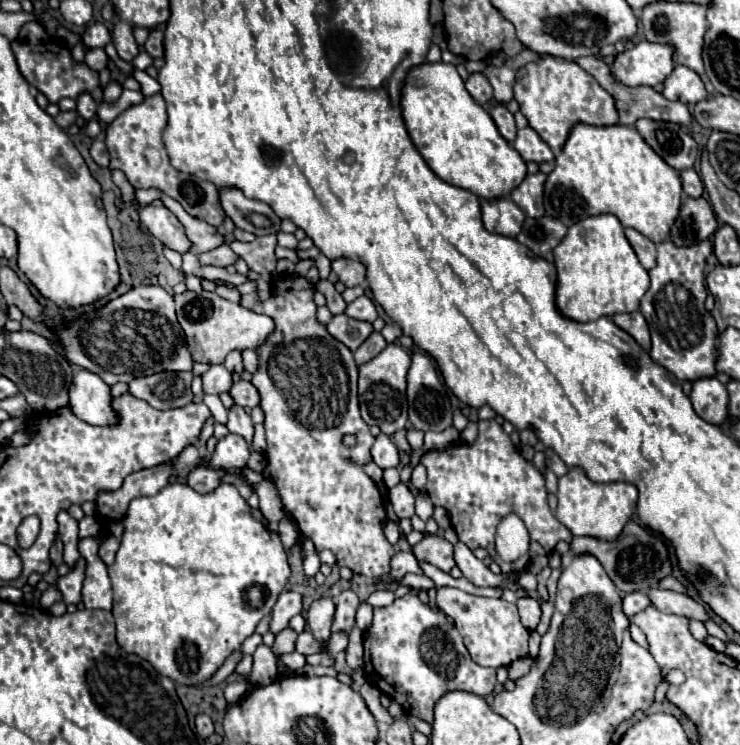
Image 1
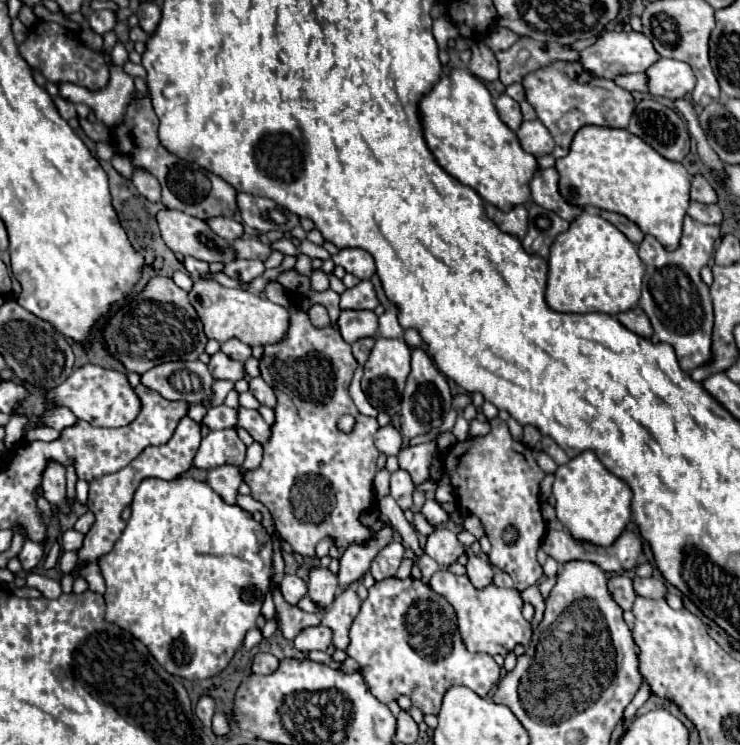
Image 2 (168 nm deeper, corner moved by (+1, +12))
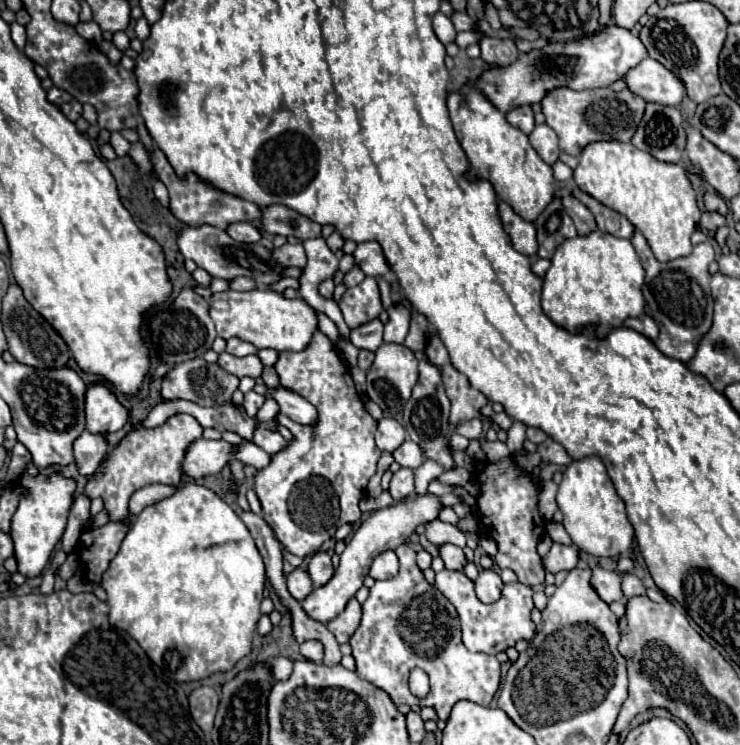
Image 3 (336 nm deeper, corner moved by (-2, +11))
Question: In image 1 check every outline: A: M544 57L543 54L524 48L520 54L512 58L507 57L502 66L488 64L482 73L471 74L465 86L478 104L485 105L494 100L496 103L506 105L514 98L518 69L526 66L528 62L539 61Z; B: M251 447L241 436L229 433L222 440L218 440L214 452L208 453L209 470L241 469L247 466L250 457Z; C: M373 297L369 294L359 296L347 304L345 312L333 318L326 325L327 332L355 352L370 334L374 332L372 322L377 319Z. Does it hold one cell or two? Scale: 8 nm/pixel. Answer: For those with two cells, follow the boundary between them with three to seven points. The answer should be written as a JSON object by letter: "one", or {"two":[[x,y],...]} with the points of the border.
{"A":{"two":[[481,73],[488,79],[493,90],[493,99]]},"B":"one","C":{"two":[[343,313],[355,319],[371,322]]}}

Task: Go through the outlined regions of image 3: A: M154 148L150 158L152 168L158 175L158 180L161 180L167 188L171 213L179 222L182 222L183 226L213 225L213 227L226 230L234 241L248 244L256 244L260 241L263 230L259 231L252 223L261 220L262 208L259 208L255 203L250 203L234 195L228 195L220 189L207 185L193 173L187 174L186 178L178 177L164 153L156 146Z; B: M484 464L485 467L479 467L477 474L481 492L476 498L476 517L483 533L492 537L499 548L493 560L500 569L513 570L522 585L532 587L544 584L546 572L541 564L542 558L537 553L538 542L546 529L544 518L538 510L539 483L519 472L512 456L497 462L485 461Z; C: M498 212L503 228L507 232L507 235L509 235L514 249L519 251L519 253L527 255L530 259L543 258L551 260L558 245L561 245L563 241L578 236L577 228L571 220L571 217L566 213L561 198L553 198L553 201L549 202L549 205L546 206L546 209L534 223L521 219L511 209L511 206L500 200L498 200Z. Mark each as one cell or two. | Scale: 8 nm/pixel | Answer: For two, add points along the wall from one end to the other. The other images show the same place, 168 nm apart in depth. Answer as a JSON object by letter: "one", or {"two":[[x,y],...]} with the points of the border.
{"A":{"two":[[251,223],[243,220],[232,222],[225,229]]},"B":"one","C":{"two":[[534,223],[533,227],[537,242],[536,257]]}}

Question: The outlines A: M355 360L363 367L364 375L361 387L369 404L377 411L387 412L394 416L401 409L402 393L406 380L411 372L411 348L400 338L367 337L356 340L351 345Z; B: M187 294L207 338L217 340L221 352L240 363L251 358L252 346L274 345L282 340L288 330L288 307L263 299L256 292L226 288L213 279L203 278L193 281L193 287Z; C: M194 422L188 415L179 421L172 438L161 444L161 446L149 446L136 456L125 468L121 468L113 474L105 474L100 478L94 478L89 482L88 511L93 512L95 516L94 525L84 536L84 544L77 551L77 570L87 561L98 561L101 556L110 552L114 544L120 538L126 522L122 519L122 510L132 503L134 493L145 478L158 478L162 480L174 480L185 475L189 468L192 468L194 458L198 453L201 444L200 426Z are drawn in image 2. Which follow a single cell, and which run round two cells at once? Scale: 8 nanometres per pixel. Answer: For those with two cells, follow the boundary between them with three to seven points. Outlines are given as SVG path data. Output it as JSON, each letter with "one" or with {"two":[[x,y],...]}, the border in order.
{"A":{"two":[[376,338],[362,364],[363,366]]},"B":{"two":[[220,344],[234,337],[250,347]]},"C":"one"}

